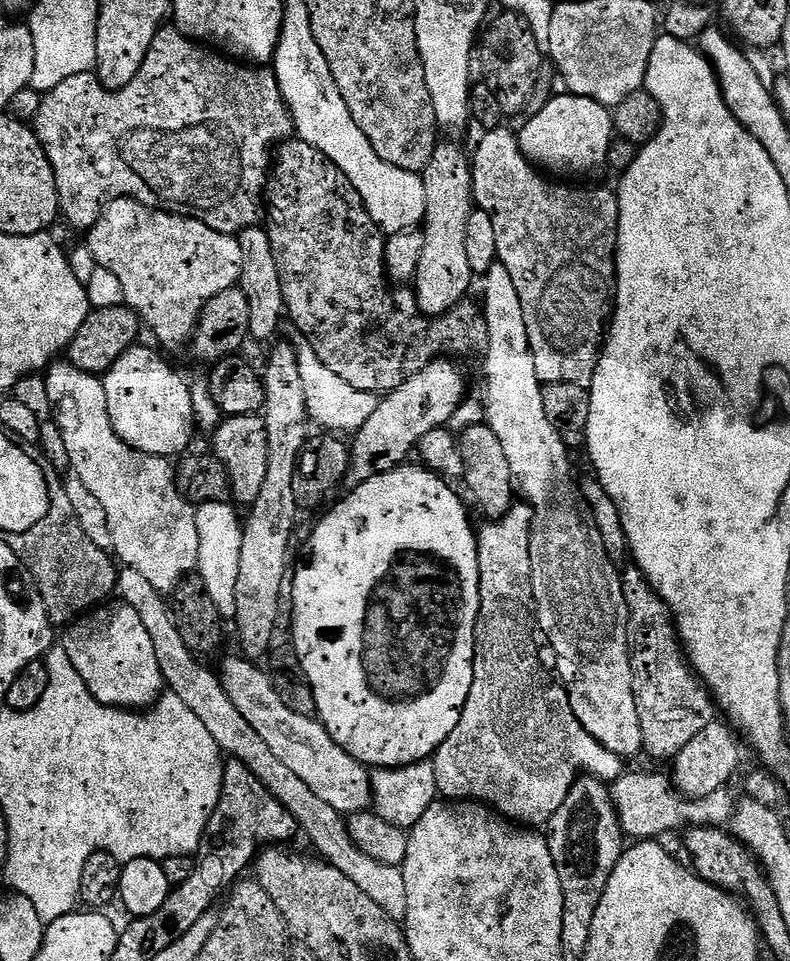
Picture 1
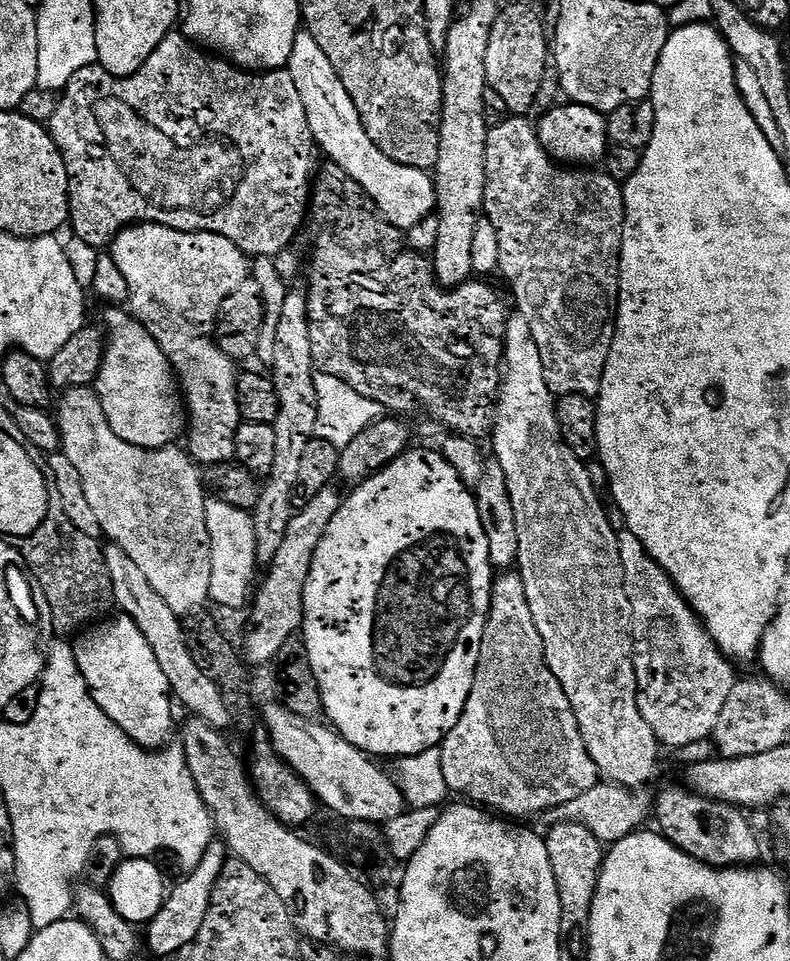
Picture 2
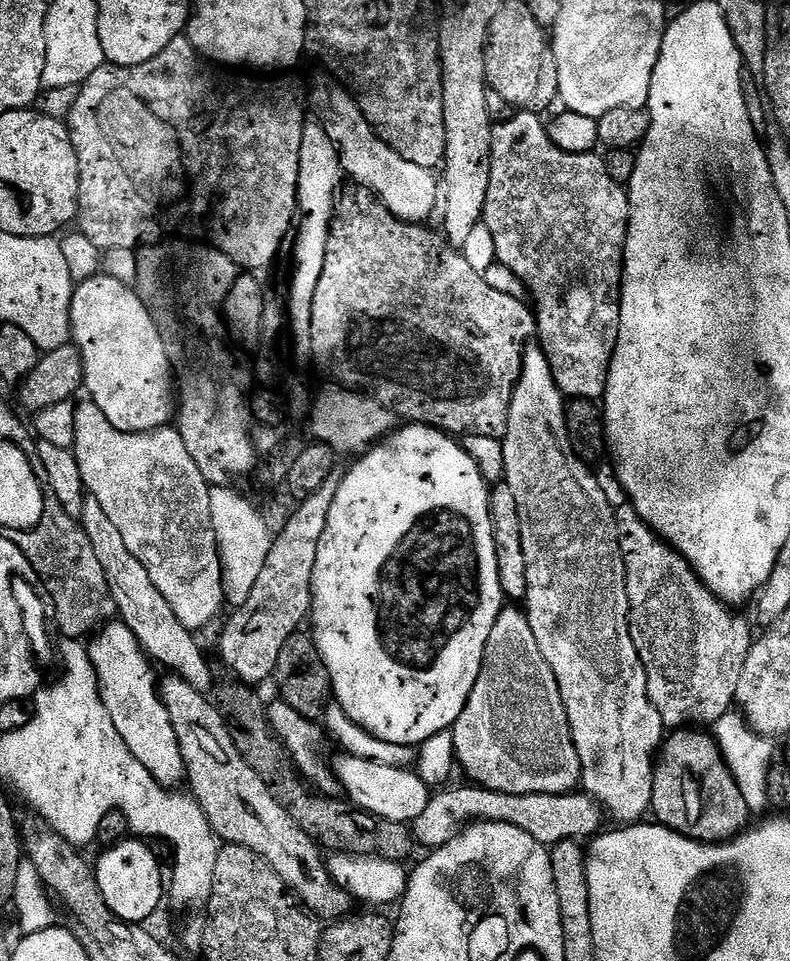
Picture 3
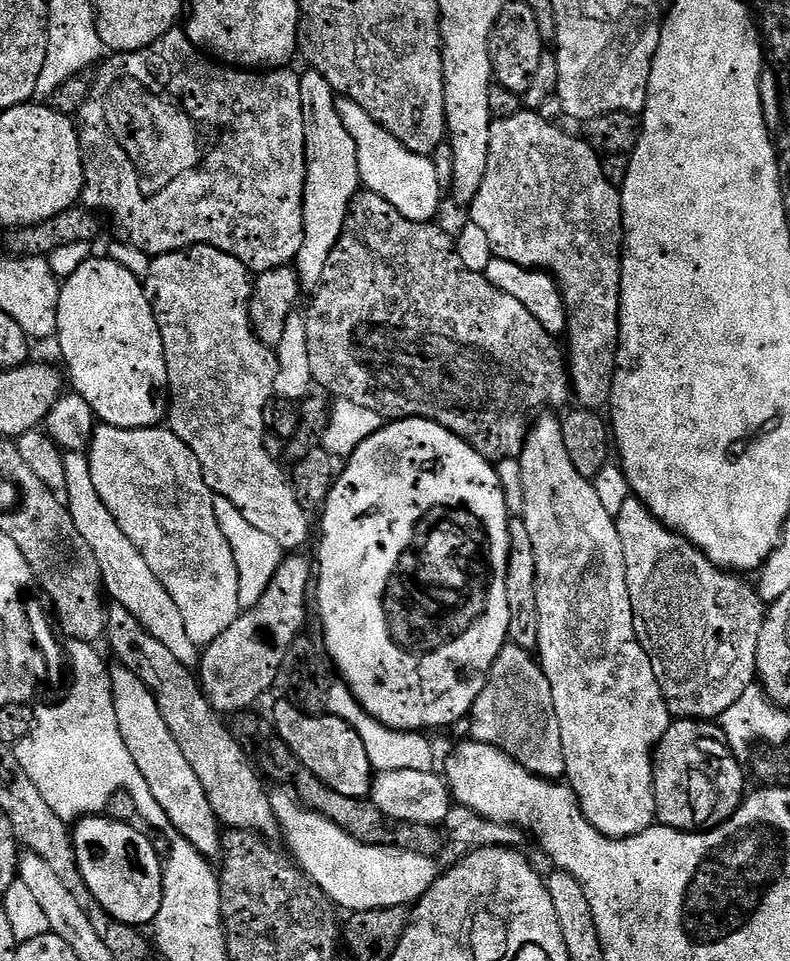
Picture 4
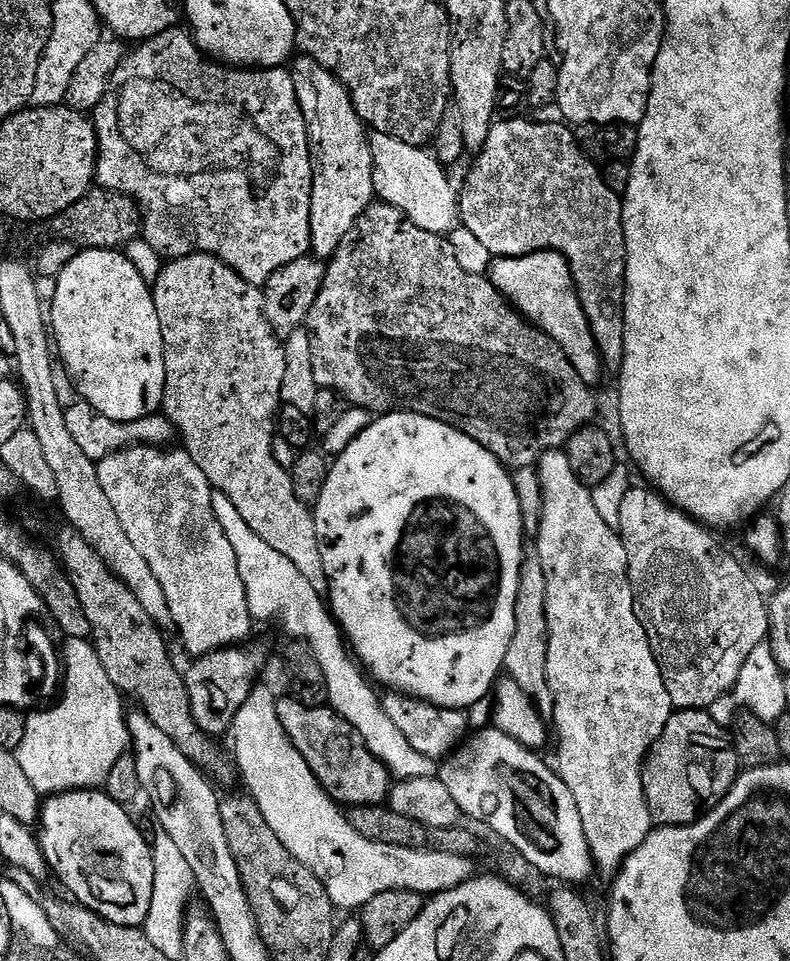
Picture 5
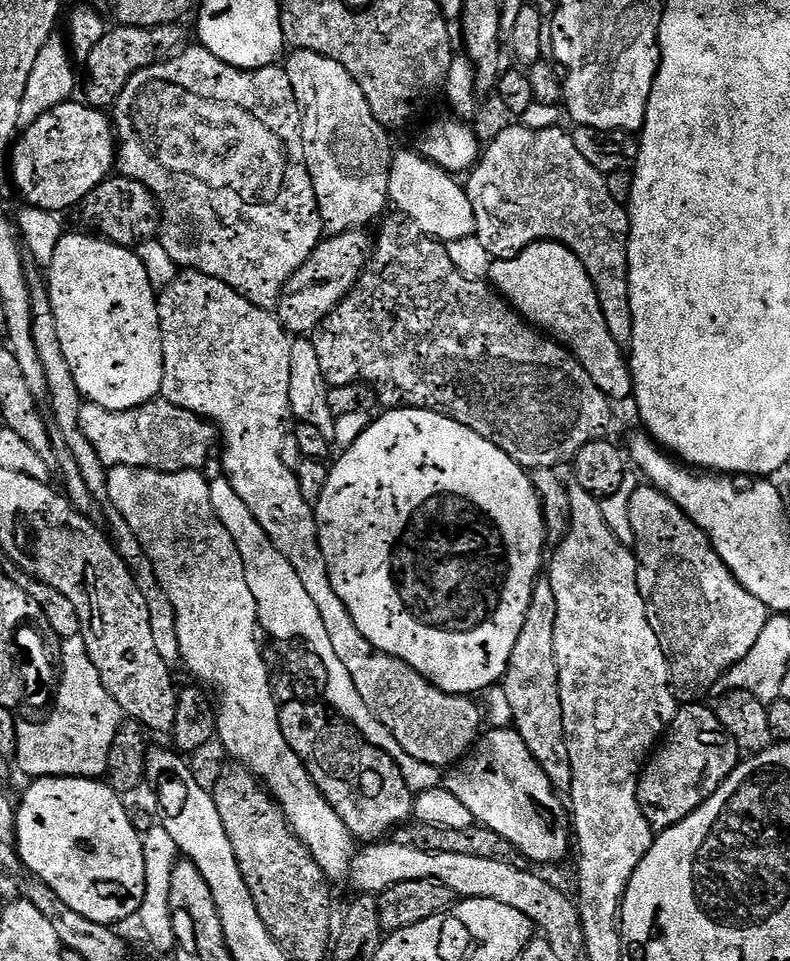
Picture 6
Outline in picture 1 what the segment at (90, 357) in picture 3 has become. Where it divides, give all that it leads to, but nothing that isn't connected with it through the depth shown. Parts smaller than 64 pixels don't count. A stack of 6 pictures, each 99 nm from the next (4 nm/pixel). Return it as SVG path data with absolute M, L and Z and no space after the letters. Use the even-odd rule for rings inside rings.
M140 347L123 352L103 373L112 428L134 450L151 456L179 457L191 449L192 435L198 432L192 389L189 381L184 381L158 353Z

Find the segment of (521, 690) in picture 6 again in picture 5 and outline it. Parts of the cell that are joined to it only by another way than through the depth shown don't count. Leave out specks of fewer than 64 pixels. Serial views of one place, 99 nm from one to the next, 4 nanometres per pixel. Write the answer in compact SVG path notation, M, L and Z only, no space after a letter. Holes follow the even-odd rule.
M530 552L520 567L520 581L518 582L518 598L514 606L514 638L510 638L510 650L506 650L504 672L507 679L518 682L522 690L532 699L533 704L540 710L541 716L548 718L552 714L552 695L546 678L546 654L548 653L548 619L546 618L546 573L542 570L541 559Z

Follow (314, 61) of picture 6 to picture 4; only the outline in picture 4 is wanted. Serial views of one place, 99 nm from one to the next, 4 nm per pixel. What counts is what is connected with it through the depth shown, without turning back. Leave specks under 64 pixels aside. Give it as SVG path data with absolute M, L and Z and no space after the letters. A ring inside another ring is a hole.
M308 70L300 76L302 90L302 118L306 130L306 186L304 187L304 237L302 250L298 250L294 267L300 278L300 287L304 290L315 289L322 278L322 270L326 270L326 262L342 234L342 226L346 222L346 214L350 202L356 193L361 191L362 181L358 170L358 150L354 146L354 138L346 134L346 126L336 110L337 93L333 92L330 82L322 74Z

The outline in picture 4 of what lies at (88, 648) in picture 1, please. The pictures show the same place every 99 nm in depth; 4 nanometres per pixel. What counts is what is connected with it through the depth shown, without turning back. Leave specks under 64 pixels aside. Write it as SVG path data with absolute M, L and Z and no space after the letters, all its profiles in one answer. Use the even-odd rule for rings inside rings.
M113 667L110 675L112 715L118 722L122 742L126 742L126 750L130 750L130 758L134 758L134 766L138 766L150 794L154 794L169 825L173 829L176 827L175 835L179 839L187 842L205 858L219 857L222 852L222 825L209 806L198 776L194 770L190 770L190 762L186 762L182 750L178 750L178 742L174 742L174 734L170 734L162 718L154 694L134 673L125 668Z

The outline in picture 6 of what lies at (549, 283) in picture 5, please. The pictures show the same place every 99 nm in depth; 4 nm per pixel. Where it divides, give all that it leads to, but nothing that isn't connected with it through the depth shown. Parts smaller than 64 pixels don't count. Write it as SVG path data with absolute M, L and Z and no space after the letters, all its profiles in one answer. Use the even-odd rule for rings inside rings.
M540 240L536 244L526 246L517 256L508 260L493 259L487 279L493 288L532 325L545 336L563 344L570 355L590 374L594 386L602 390L609 400L629 399L632 396L632 370L625 349L614 342L614 334L610 334L610 326L606 326L606 318L602 314L602 302L598 302L598 294L594 290L594 282L590 282L590 274L586 274L586 266L566 246L553 240Z

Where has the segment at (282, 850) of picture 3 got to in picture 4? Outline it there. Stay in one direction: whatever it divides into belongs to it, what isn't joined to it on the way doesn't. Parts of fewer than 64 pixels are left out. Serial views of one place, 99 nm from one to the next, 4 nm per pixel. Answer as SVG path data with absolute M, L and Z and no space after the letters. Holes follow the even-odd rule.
M113 603L107 609L107 631L106 641L112 647L112 652L117 656L119 667L134 673L144 685L154 694L158 702L158 710L170 730L174 734L174 742L178 742L178 750L182 750L182 755L186 757L186 762L190 762L190 770L198 776L202 790L208 799L209 806L213 810L216 819L220 821L225 829L238 832L254 832L261 837L268 838L271 832L277 831L278 825L272 814L271 801L264 796L264 790L260 786L260 780L256 777L256 772L247 764L248 756L244 753L245 745L241 741L232 737L231 727L222 721L221 713L215 712L210 706L204 692L200 689L199 679L194 675L193 669L182 666L166 646L162 646L154 637L132 617L122 605Z

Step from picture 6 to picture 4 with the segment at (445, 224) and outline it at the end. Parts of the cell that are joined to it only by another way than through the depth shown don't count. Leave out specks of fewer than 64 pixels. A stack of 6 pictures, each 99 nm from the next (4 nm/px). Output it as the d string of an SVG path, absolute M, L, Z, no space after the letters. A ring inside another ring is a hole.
M337 99L336 110L342 120L342 126L346 126L346 134L354 138L354 146L358 150L358 170L363 187L369 192L386 198L386 202L390 202L390 206L394 206L394 210L401 212L406 219L431 221L435 217L432 215L440 208L440 196L442 196L442 189L438 186L438 174L434 174L431 159L406 150L406 146L402 146L398 138L394 138L382 126L378 126L378 122L374 122L374 118L370 118L370 114L366 114L366 110L362 110L362 106L358 106L353 100Z

